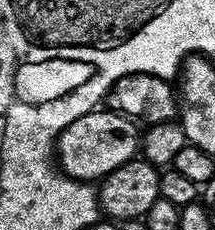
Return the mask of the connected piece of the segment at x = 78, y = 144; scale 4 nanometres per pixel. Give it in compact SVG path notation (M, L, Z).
M96 109L88 113L88 115L77 117L77 121L73 121L64 131L60 131L57 140L57 163L64 175L72 179L82 179L84 181L102 181L107 178L109 173L113 173L113 169L125 165L130 159L134 159L140 154L140 129L138 131L130 123L132 120L126 114L120 113L115 109L103 110Z

